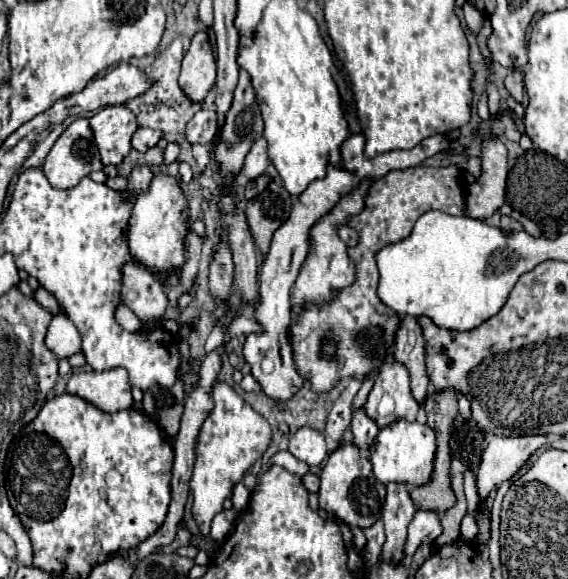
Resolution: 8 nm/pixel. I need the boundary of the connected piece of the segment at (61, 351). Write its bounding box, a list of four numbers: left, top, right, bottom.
[46,314,80,358]

